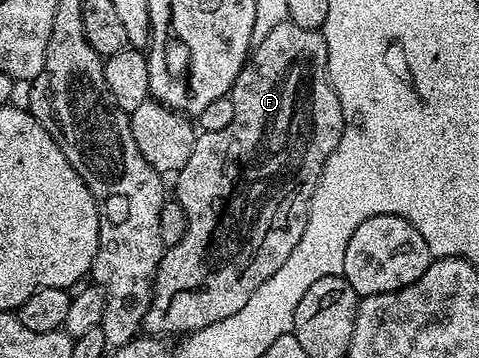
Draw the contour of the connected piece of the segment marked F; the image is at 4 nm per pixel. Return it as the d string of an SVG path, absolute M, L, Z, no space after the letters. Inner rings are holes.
M284 22L273 29L261 43L252 48L251 54L245 60L239 77L233 82L231 98L235 105L235 117L227 129L219 129L219 133L207 133L201 131L197 136L195 145L191 149L191 157L187 157L187 165L183 165L181 171L176 172L177 192L175 198L179 205L183 205L187 217L187 229L183 233L183 241L179 245L168 248L161 257L161 264L157 266L157 274L153 276L153 296L149 299L149 308L145 314L143 331L149 337L170 337L169 335L184 336L203 329L207 325L215 325L215 321L223 321L223 317L231 317L231 313L239 313L247 301L251 301L251 293L267 281L287 261L291 249L299 245L299 237L303 237L303 229L307 229L307 217L309 216L309 202L317 188L319 177L325 168L325 162L329 160L329 154L339 145L341 134L345 128L343 109L339 105L339 97L335 89L329 83L327 70L327 41L321 31L303 29L291 22Z

